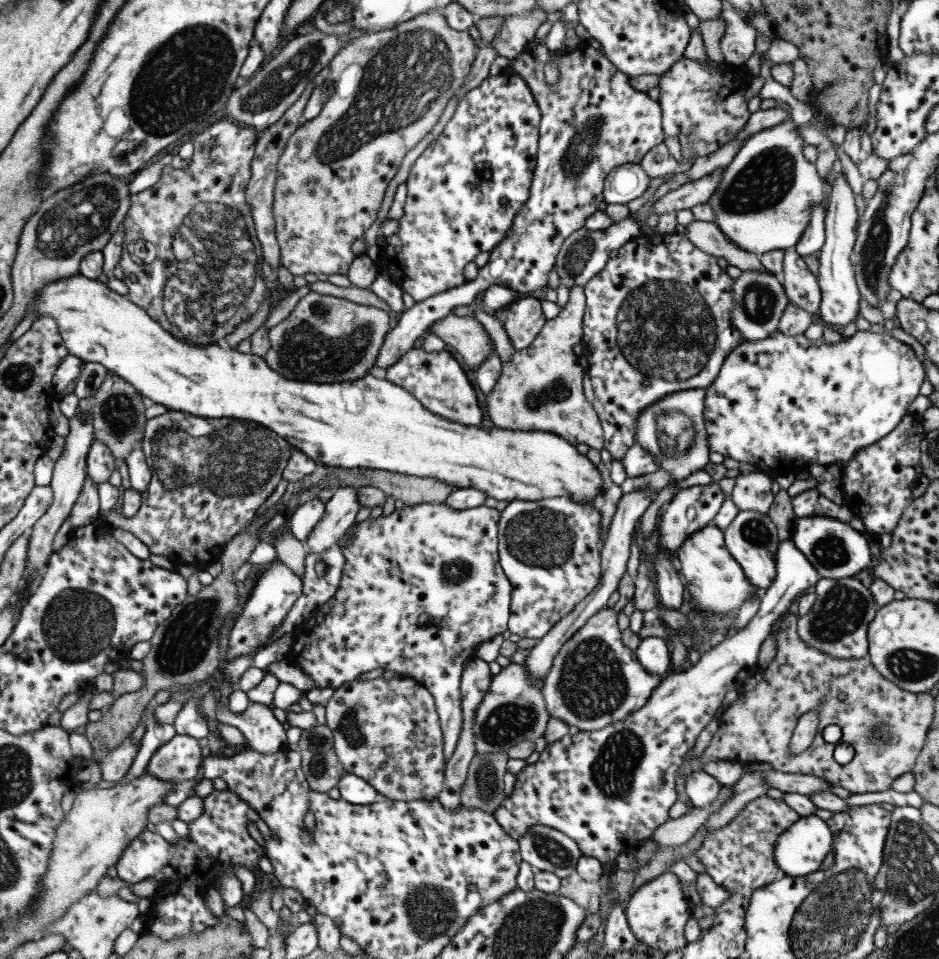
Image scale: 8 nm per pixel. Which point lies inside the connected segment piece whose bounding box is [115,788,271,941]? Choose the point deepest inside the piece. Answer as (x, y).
(218, 840)

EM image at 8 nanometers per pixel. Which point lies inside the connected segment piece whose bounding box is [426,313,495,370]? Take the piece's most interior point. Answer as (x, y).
(469, 337)

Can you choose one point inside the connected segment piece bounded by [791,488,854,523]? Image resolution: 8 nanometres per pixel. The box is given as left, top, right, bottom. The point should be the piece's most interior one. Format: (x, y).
(810, 502)

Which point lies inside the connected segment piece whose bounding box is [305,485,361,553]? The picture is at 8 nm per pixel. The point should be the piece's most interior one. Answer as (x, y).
(340, 515)

